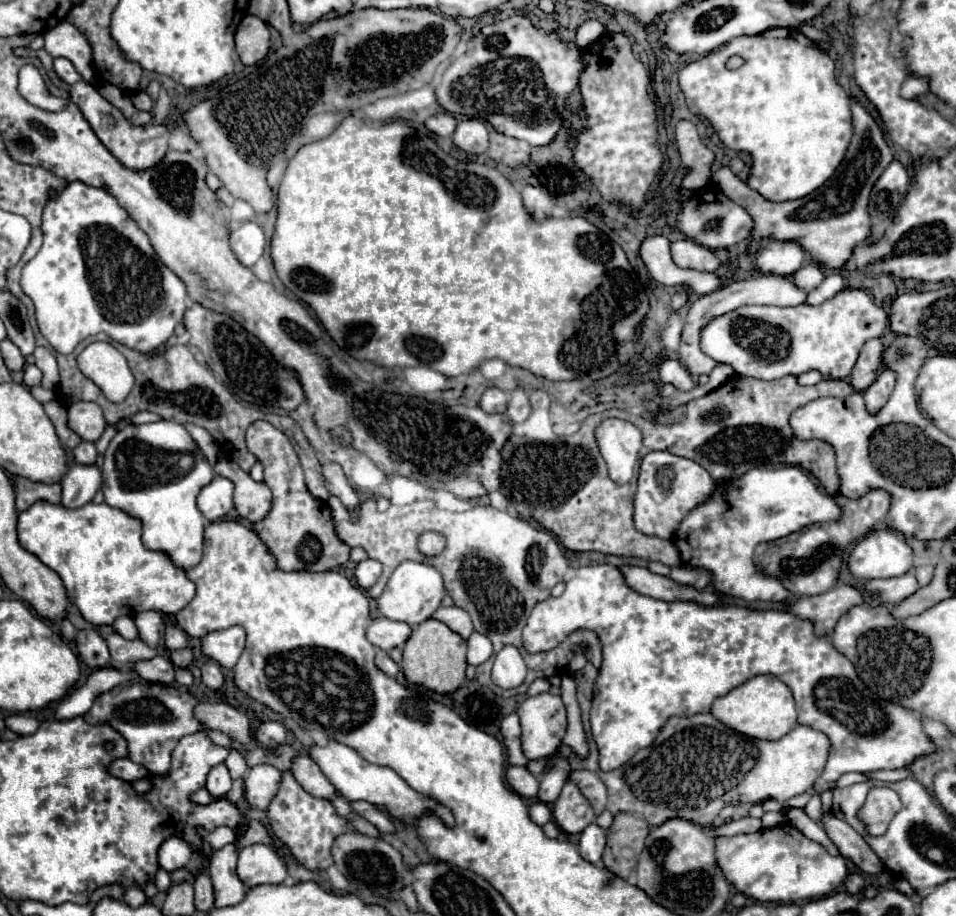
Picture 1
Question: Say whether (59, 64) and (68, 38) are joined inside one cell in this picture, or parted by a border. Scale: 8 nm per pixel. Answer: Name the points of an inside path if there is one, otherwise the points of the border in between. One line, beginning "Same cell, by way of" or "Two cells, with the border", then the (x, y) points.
Two cells, with the border (53, 59), (60, 57), (69, 59), (76, 68), (76, 71), (82, 76), (82, 80)

